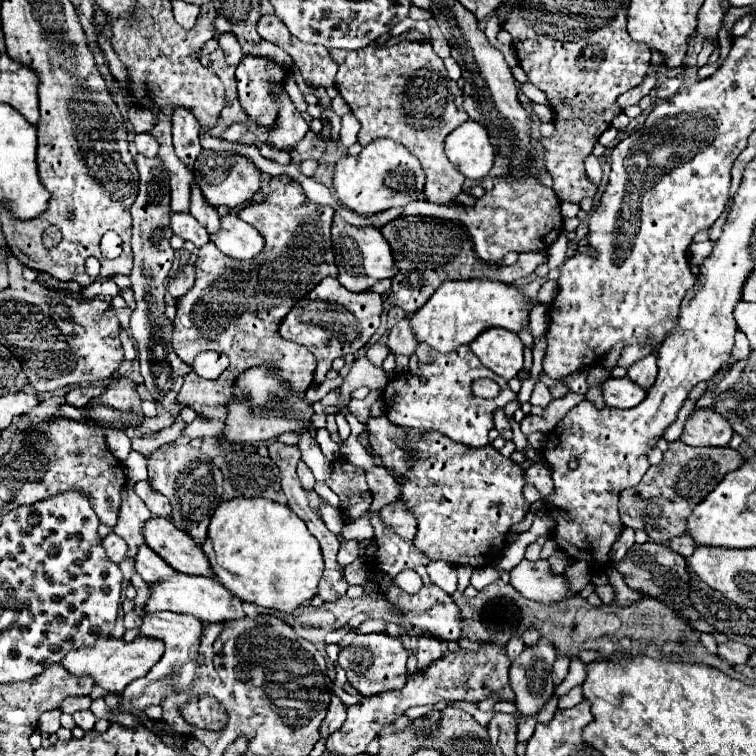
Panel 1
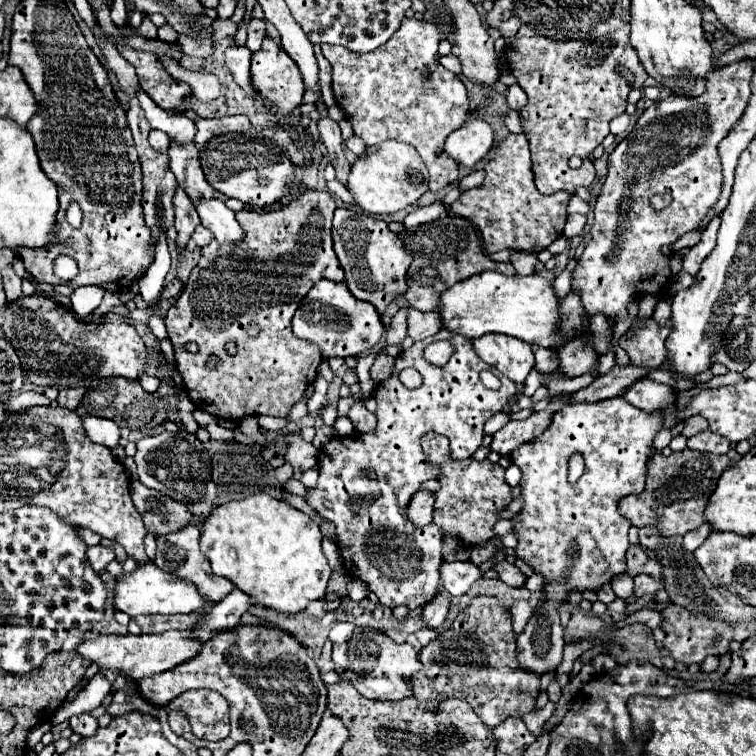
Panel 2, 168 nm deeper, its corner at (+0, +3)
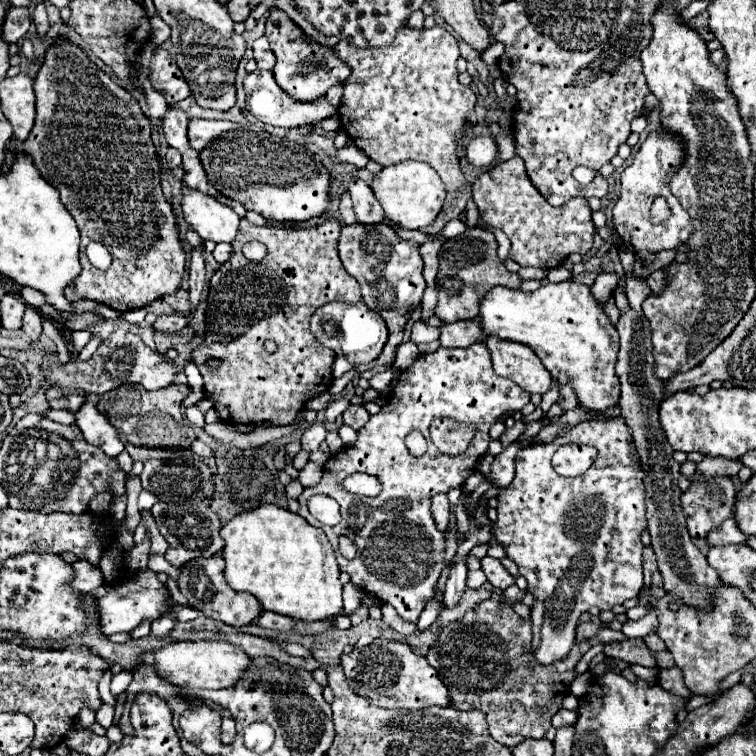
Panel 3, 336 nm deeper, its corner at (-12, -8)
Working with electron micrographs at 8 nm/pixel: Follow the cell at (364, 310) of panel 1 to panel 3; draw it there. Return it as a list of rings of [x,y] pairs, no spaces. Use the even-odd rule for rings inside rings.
[[[330,302],[324,304],[316,314],[312,316],[312,334],[318,338],[320,344],[332,348],[336,354],[342,354],[348,358],[350,364],[370,364],[380,356],[386,340],[388,330],[384,320],[372,312],[364,302],[358,304],[344,304],[344,302]]]

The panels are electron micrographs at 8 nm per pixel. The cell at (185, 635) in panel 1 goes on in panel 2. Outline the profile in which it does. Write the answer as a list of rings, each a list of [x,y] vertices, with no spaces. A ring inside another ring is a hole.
[[[234,589],[232,593],[228,593],[228,597],[224,597],[224,601],[212,605],[210,611],[200,613],[198,621],[190,631],[196,637],[196,641],[204,643],[218,631],[234,627],[240,621],[242,613],[248,611],[248,607],[250,607],[250,597],[240,589]]]

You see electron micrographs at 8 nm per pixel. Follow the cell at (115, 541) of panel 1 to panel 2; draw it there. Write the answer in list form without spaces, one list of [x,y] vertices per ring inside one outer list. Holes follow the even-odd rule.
[[[94,545],[86,553],[88,553],[88,559],[96,571],[104,571],[104,567],[114,559],[112,547],[104,547],[104,545]]]

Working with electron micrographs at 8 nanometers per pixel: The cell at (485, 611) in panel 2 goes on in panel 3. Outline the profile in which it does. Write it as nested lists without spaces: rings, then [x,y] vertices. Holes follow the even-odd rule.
[[[484,600],[476,608],[472,608],[472,612],[466,612],[460,620],[450,622],[442,628],[436,644],[426,654],[426,660],[436,670],[456,672],[454,708],[484,712],[492,738],[508,748],[514,748],[516,744],[528,738],[540,740],[546,736],[546,732],[552,726],[550,718],[562,708],[562,700],[564,696],[568,696],[570,684],[576,678],[574,668],[578,660],[598,642],[608,644],[614,640],[620,642],[624,638],[626,636],[622,632],[600,628],[594,638],[574,644],[572,652],[564,660],[558,660],[556,664],[536,664],[536,658],[532,656],[532,646],[530,646],[532,642],[530,620],[524,620],[518,614],[514,616],[512,606],[506,602]],[[474,624],[480,624],[480,628],[476,628]],[[476,640],[478,644],[474,644]],[[468,670],[478,670],[478,676],[458,674]],[[502,676],[506,676],[506,682],[502,680]]]

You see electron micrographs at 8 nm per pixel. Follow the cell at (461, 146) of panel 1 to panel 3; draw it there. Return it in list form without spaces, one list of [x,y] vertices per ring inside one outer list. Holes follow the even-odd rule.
[[[476,136],[468,142],[466,146],[466,158],[472,166],[490,166],[496,158],[496,152],[498,152],[498,146],[496,146],[496,140],[492,136]]]

